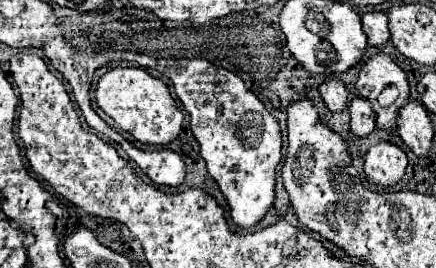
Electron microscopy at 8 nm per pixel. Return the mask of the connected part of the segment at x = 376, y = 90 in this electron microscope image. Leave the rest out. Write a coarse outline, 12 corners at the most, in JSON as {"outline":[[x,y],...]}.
{"outline":[[386,53],[360,67],[358,95],[372,103],[378,127],[396,129],[410,89]]}

